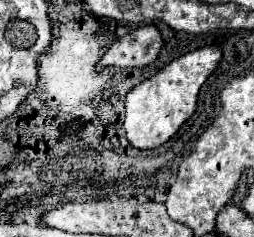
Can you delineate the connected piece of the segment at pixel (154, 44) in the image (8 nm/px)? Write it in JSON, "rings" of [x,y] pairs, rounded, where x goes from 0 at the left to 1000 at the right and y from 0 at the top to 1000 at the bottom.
{"rings":[[[559,105],[504,148],[457,165],[386,257],[386,283],[567,283],[591,274],[638,198],[638,148],[614,105]]]}

